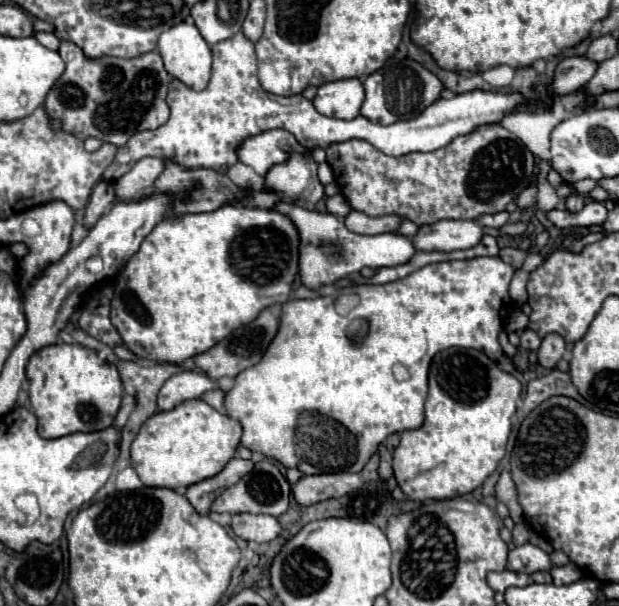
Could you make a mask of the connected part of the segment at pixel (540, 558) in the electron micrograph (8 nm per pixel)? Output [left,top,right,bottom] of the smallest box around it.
[506,542,552,574]

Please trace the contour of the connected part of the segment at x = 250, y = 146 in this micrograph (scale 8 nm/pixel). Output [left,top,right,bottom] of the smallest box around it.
[238,130,306,176]

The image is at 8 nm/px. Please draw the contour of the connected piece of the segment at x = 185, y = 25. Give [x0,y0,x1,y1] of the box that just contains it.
[158,22,212,90]

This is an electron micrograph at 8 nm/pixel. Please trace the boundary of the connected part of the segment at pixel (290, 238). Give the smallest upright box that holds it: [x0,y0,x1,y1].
[112,204,300,364]

